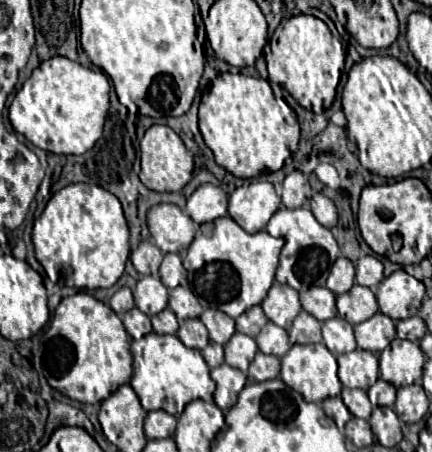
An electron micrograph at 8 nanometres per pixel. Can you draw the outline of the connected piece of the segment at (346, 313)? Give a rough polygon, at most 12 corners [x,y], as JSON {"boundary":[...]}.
{"boundary":[[360,284],[336,298],[352,326],[378,312],[374,292]]}

